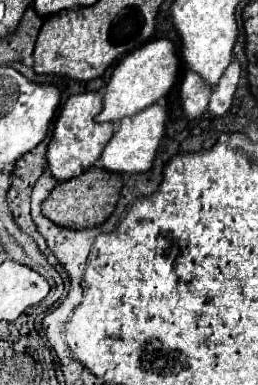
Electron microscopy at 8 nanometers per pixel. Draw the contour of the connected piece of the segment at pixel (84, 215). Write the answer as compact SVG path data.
M94 166L88 172L70 178L68 182L60 182L52 190L52 194L42 202L42 214L50 222L62 228L72 228L72 230L94 228L104 224L104 220L108 220L108 216L114 212L116 202L120 198L120 190L122 190L122 178L118 174Z

